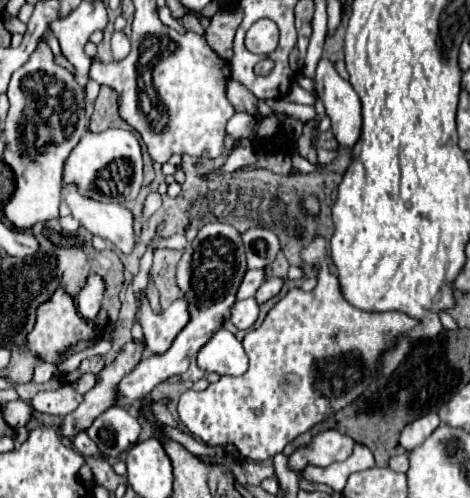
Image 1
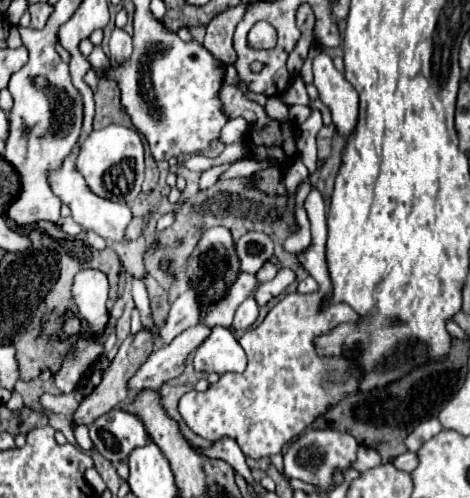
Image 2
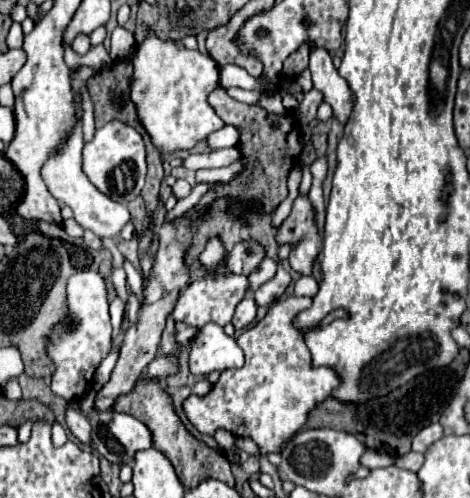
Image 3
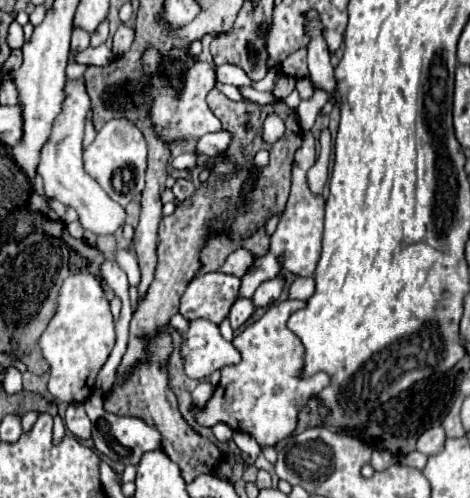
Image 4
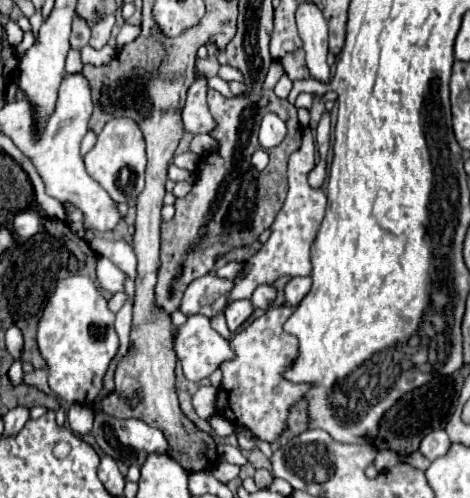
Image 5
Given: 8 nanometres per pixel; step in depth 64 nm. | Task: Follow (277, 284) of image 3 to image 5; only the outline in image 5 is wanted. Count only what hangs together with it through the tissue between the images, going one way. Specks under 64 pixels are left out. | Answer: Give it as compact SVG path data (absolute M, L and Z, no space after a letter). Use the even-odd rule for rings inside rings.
M264 284L264 286L258 286L256 290L254 290L254 294L252 294L252 304L254 304L254 308L268 308L268 306L272 306L272 302L274 302L274 298L276 298L276 290L272 288L272 286L268 286L268 284Z

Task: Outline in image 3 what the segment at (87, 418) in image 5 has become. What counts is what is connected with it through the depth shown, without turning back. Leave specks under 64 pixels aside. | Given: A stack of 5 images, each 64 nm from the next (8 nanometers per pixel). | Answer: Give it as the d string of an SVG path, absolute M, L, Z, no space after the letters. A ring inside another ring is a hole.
M68 406L66 410L66 424L68 430L84 444L90 444L90 422L88 418L82 414L82 410L78 406Z

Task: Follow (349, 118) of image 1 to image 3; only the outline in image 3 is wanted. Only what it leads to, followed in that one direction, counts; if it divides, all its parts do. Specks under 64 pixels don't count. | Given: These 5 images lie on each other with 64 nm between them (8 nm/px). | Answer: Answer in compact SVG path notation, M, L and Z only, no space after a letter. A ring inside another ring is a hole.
M326 48L310 50L310 72L312 72L314 88L324 94L324 102L328 102L332 106L338 122L344 124L352 112L354 96L352 96L346 80L334 68L332 58Z

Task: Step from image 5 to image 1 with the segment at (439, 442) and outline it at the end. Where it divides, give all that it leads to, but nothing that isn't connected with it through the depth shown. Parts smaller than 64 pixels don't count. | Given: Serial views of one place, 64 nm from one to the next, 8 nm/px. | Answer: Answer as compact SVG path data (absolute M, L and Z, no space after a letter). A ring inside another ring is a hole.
M428 412L428 414L424 414L424 416L418 418L418 420L414 420L412 424L408 424L408 426L402 430L400 444L410 452L412 448L420 446L438 426L440 426L438 414L436 414L436 412Z

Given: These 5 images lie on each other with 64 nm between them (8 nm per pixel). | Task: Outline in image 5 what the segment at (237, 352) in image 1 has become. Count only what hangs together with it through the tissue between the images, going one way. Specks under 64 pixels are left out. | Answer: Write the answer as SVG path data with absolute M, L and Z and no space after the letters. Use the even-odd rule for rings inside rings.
M200 314L188 316L182 326L174 328L174 332L172 332L172 348L174 348L176 358L182 364L184 376L190 382L200 382L202 378L208 378L224 360L234 358L234 352L230 350L228 340L222 338L216 330L212 330L210 320L206 316L200 316Z

